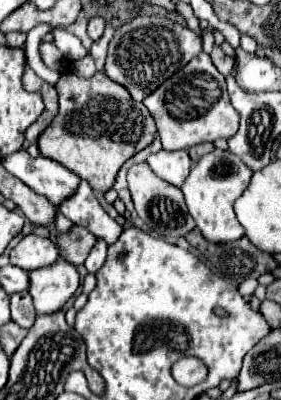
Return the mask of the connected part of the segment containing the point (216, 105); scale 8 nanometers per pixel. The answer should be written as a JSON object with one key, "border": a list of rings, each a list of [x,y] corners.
{"border":[[[201,52],[183,70],[171,76],[159,90],[143,100],[151,116],[155,118],[161,142],[165,150],[189,150],[203,142],[215,142],[219,138],[231,138],[239,128],[239,114],[233,110],[225,86],[223,74],[217,72],[209,54]]]}

